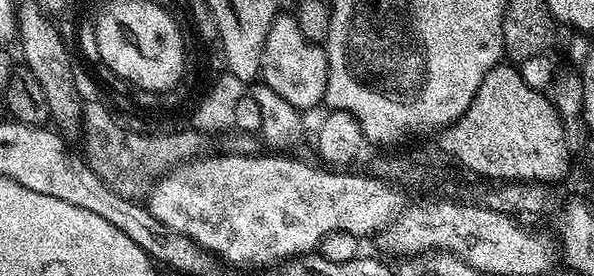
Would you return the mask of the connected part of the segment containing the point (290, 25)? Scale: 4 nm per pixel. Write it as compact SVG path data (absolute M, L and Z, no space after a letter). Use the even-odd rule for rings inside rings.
M278 16L267 32L267 40L261 57L261 73L264 85L270 86L287 104L298 110L308 111L308 106L320 103L325 96L329 83L329 60L326 51L320 45L309 43L299 30L296 17Z

